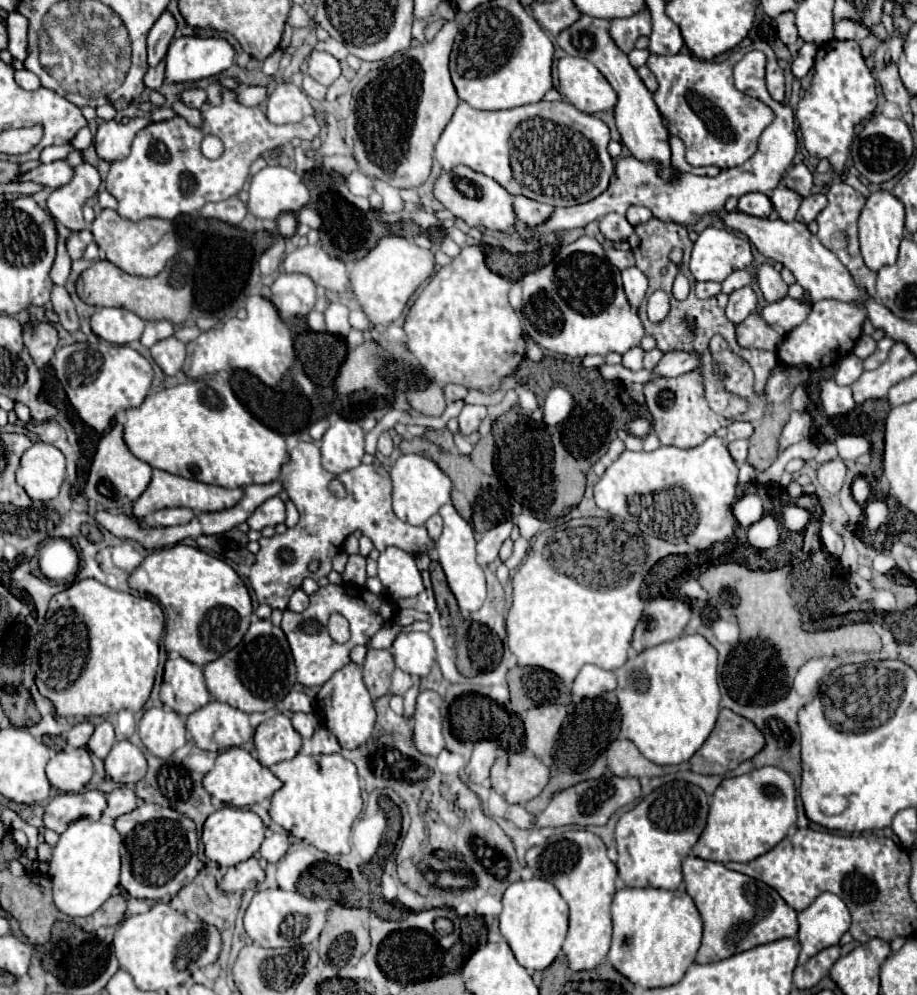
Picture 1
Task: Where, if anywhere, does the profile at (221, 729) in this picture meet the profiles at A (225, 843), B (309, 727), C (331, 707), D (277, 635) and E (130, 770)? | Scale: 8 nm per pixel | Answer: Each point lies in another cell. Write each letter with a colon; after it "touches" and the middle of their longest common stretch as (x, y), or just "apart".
A: apart
B: apart
C: apart
D: touches (233, 706)
E: apart

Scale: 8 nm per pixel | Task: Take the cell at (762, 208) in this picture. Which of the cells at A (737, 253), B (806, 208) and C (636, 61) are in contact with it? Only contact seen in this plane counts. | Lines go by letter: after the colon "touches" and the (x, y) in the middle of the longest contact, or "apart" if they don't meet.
A: apart
B: apart
C: apart

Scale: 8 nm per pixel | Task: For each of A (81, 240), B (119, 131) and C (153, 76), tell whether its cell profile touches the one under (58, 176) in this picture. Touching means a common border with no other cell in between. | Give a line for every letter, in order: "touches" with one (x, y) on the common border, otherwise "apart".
A: apart
B: apart
C: apart

